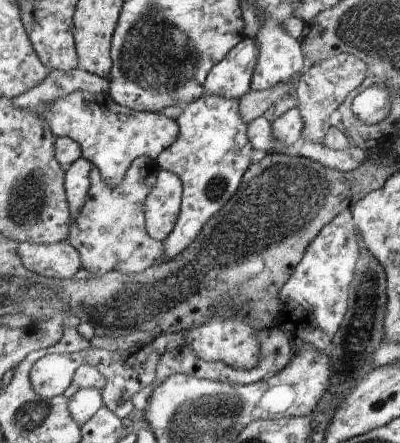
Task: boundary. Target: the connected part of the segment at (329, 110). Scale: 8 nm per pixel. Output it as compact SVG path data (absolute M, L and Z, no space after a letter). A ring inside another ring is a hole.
M341 53L319 64L309 65L295 84L297 108L304 118L303 139L309 143L323 143L328 135L331 114L345 102L353 92L359 91L368 75L368 64L358 56Z

